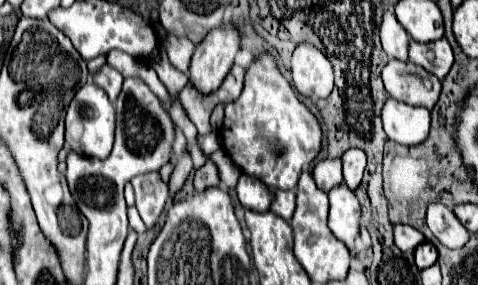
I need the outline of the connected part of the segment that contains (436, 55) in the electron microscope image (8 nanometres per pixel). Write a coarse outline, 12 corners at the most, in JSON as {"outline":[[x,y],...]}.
{"outline":[[446,38],[426,44],[410,40],[410,62],[440,80],[450,72]]}

